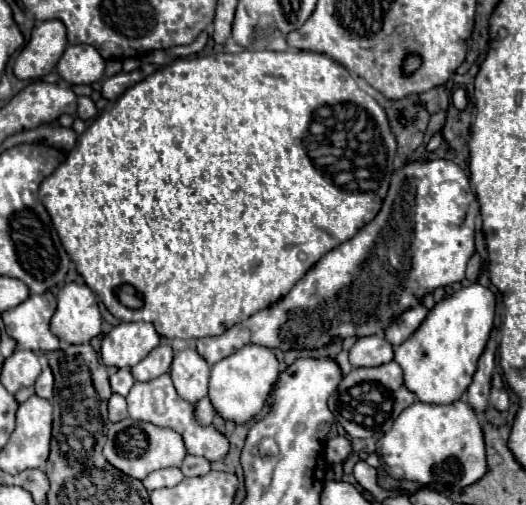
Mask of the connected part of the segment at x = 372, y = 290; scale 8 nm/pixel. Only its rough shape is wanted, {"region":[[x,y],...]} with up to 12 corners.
{"region":[[454,161],[382,209],[274,305],[196,341],[316,349],[384,335],[464,279],[476,197]]}

